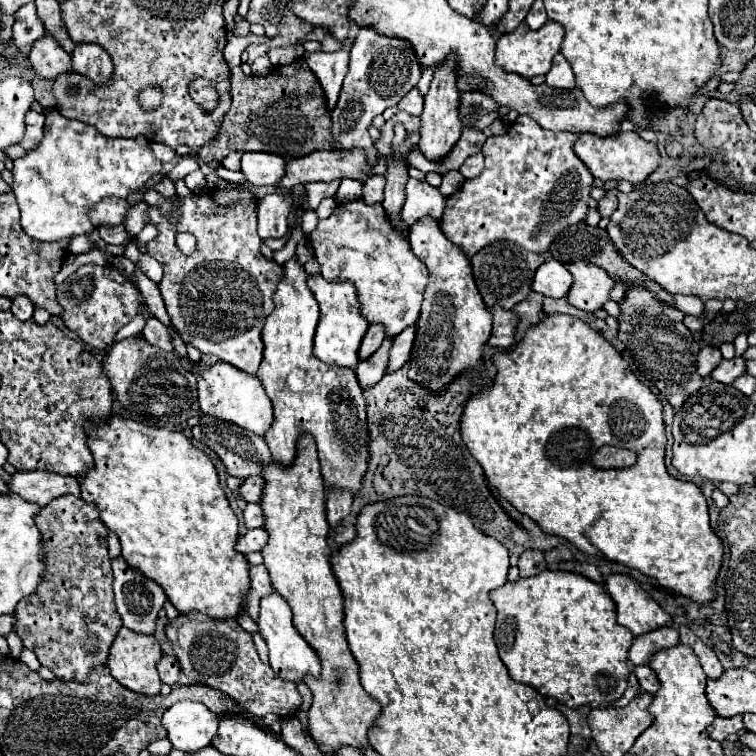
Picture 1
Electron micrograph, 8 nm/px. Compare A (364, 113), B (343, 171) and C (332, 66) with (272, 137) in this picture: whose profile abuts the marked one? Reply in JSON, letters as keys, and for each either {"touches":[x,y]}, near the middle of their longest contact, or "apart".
{"A":{"touches":[330,130]},"B":{"touches":[310,153]},"C":{"touches":[317,82]}}

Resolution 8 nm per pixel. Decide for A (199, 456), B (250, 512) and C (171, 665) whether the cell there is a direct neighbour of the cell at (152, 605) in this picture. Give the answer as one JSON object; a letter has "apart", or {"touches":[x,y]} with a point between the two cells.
{"A":{"touches":[146,576]},"B":"apart","C":"apart"}

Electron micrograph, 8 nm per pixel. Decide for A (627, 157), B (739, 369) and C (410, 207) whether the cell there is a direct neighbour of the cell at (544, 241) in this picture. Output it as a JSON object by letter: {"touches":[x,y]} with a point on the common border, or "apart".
{"A":{"touches":[581,159]},"B":"apart","C":{"touches":[444,209]}}

